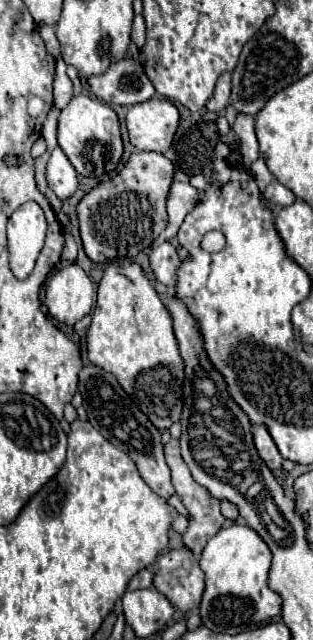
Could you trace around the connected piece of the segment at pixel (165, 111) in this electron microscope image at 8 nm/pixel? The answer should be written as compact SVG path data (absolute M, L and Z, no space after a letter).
M153 96L147 102L135 104L127 112L129 140L139 150L167 152L177 128L181 114L177 106L165 98Z

